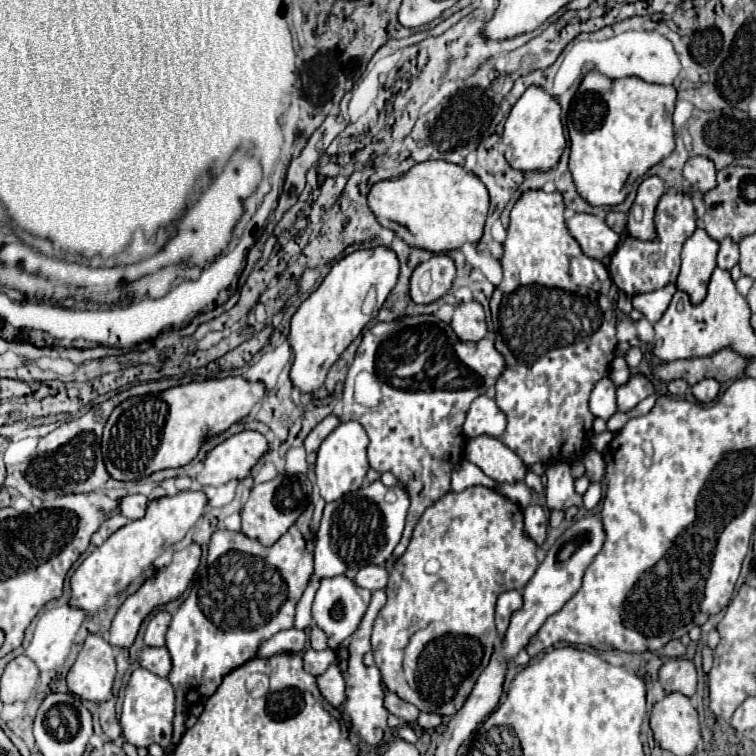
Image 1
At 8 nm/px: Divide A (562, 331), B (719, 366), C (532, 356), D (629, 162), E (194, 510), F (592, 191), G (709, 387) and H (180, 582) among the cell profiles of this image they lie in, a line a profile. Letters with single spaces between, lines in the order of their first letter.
A C
B
D F
E
G
H

